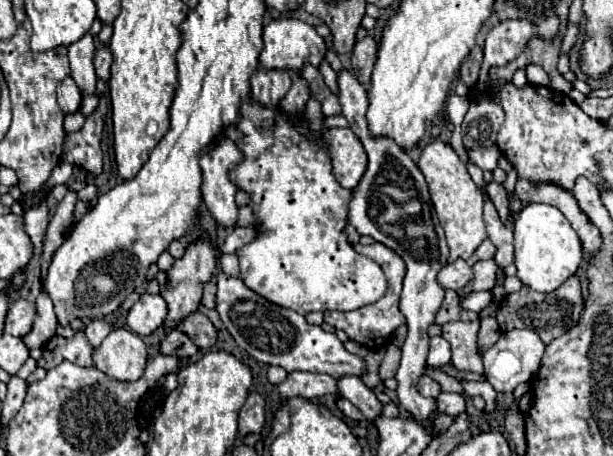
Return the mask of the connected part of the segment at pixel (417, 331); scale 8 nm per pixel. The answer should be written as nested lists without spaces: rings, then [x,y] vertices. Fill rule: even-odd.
[[[342,71],[338,75],[338,87],[340,87],[342,115],[348,119],[352,131],[358,135],[358,139],[362,141],[362,145],[368,153],[368,169],[366,169],[362,181],[358,183],[356,193],[350,201],[350,223],[356,227],[356,231],[360,235],[370,235],[378,243],[384,243],[394,253],[398,253],[406,263],[406,277],[404,277],[404,287],[402,287],[402,295],[400,295],[400,311],[406,317],[408,337],[402,345],[400,369],[396,371],[398,401],[400,401],[402,409],[406,409],[416,421],[420,421],[420,425],[424,425],[424,429],[428,429],[428,433],[432,433],[432,437],[438,437],[438,435],[444,435],[456,419],[438,411],[436,401],[432,397],[422,397],[416,391],[416,383],[426,367],[426,355],[428,355],[428,343],[430,343],[426,329],[428,329],[428,325],[434,323],[434,317],[444,301],[444,287],[436,281],[438,271],[446,265],[446,259],[448,259],[448,245],[444,239],[444,229],[440,227],[440,221],[432,209],[428,187],[426,187],[424,175],[418,169],[418,165],[390,137],[372,137],[368,133],[368,119],[366,119],[368,93],[366,93],[366,89],[348,71]],[[380,193],[390,193],[394,203],[400,203],[402,201],[400,197],[404,193],[408,193],[408,195],[404,195],[408,199],[412,199],[410,195],[416,195],[422,203],[422,211],[414,217],[404,219],[404,221],[388,223],[380,213]]]

